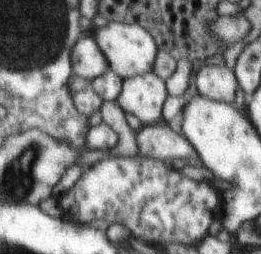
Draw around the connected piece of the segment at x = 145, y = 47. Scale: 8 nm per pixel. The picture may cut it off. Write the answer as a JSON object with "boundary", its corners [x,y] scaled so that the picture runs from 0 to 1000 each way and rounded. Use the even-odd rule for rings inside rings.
{"boundary":[[[418,87],[349,130],[452,299],[479,311],[586,280],[613,197],[590,138],[544,102]]]}

